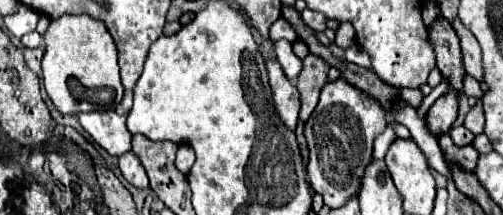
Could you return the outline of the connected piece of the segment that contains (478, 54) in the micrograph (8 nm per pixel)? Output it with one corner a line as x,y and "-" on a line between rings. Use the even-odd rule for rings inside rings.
456,20
454,30
460,38
460,46
462,46
462,56
464,56
464,66
466,66
466,74
476,78
478,82
484,80
484,70
482,70
482,50
478,40
474,38
474,34
470,34
466,30
464,24
460,24
460,20

